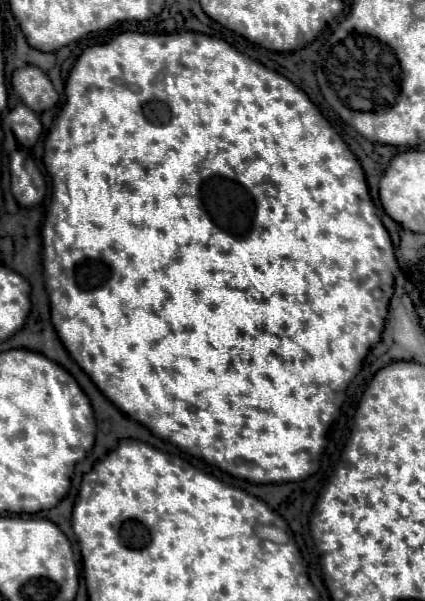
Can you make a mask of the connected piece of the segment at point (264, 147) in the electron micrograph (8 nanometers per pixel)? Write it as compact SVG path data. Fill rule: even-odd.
M123 32L123 33L122 33L122 34L119 34L119 35L117 35L117 36L115 36L115 37L114 37L114 38L113 38L113 40L110 40L110 41L109 41L109 42L106 42L106 43L103 43L103 44L99 44L99 45L94 45L94 46L90 46L90 47L88 47L88 48L87 48L87 50L85 50L85 52L83 52L83 54L81 54L81 56L79 56L79 60L77 60L77 64L75 64L75 68L73 68L73 70L71 70L71 72L70 72L70 74L69 74L69 76L68 76L68 78L67 78L67 79L66 79L66 82L65 82L65 87L64 87L64 88L65 88L65 96L67 96L67 102L65 102L65 106L63 106L63 110L61 110L61 112L59 112L59 116L57 116L57 118L55 118L55 122L53 122L53 128L51 128L51 132L49 132L49 136L47 136L47 138L45 138L45 156L43 156L43 160L45 160L45 166L47 166L47 172L49 172L49 174L51 174L51 182L53 182L53 194L52 194L52 198L51 198L51 203L50 203L50 204L49 204L49 205L48 205L48 207L47 207L47 212L46 212L46 215L45 215L45 219L44 219L44 222L43 222L43 227L42 227L42 240L43 240L43 268L44 268L44 275L45 275L45 282L46 282L46 288L47 288L47 291L48 291L48 295L49 295L49 299L50 299L50 300L49 300L49 301L50 301L50 311L51 311L51 320L53 320L53 324L55 324L55 330L57 330L57 334L59 334L59 338L61 338L61 342L63 342L63 344L65 344L65 348L67 348L67 352L69 352L69 354L71 354L71 356L73 356L73 360L75 360L75 362L77 362L77 364L79 364L79 366L81 366L81 368L83 368L83 370L85 370L85 372L87 372L87 376L89 376L89 378L91 378L91 380L93 380L93 382L95 382L95 384L97 384L97 388L99 388L99 390L101 390L101 392L103 392L103 394L105 394L105 396L107 396L107 398L109 398L109 400L111 400L111 402L113 402L113 404L115 404L115 406L117 406L117 408L119 408L119 410L121 410L121 412L125 412L125 414L127 414L127 416L129 416L129 418L133 418L133 420L137 420L137 422L141 422L141 424L145 424L145 426L147 426L147 428L149 428L149 430L151 430L151 432L153 432L153 434L155 434L155 436L159 436L159 438L165 438L165 440L169 440L169 442L171 442L171 444L175 444L175 446L179 446L179 448L181 448L181 450L185 450L185 452L189 452L189 454L191 454L191 456L195 456L195 458L201 458L201 460L205 460L205 462L209 462L209 464L215 464L215 466L219 466L219 468L221 468L221 470L225 470L225 472L229 472L229 474L231 474L231 476L235 476L235 478L241 478L241 480L249 480L249 482L255 482L255 484L273 484L273 482L297 482L297 480L305 480L305 478L307 478L307 476L311 476L311 474L315 474L315 472L317 472L317 468L319 468L319 460L321 460L321 454L323 454L323 448L325 448L325 434L327 434L327 428L329 428L329 426L331 426L331 422L333 422L333 420L335 420L335 418L337 418L337 414L339 414L339 410L341 410L341 404L343 404L343 400L345 400L345 390L347 390L347 386L349 386L349 384L351 384L351 380L353 380L353 378L355 378L355 376L357 376L357 372L359 372L359 366L361 366L361 362L363 362L363 358L365 358L365 356L367 356L367 352L369 352L369 350L371 350L371 348L373 348L373 346L375 346L375 344L377 344L377 342L379 342L379 340L381 340L381 332L383 332L383 324L385 324L385 316L387 316L387 306L389 306L389 298L391 298L391 296L393 296L393 293L394 293L394 275L393 275L393 270L399 270L399 265L398 265L398 263L397 263L397 260L396 260L396 258L395 258L395 254L394 254L394 246L393 246L393 244L392 244L392 241L391 241L391 238L389 238L389 234L387 234L387 230L385 230L385 226L383 226L383 222L381 222L381 220L379 220L379 218L375 218L375 206L373 206L373 202L371 202L371 198L369 198L369 190L367 190L367 182L366 182L366 178L365 178L365 174L364 174L364 171L363 171L363 168L361 168L361 164L359 164L359 162L357 162L357 158L355 158L355 154L353 154L353 152L351 152L351 150L349 150L349 146L347 146L347 144L345 144L345 142L343 142L343 140L341 140L341 136L339 136L339 134L337 134L337 132L335 132L335 130L333 130L333 128L331 128L331 124L329 124L329 122L327 122L327 120L325 120L325 118L323 118L323 114L321 114L321 112L319 112L319 110L317 110L317 106L315 106L315 104L313 104L313 102L311 102L311 100L309 100L309 96L307 96L307 94L305 94L305 92L303 92L303 90L299 90L299 88L297 88L297 86L295 86L295 84L293 84L293 82L289 82L289 80L287 80L287 78L283 78L283 76L279 76L279 74L275 74L275 72L271 72L271 70L267 70L267 68L265 68L265 66L263 66L263 64L259 64L259 62L255 62L255 60L253 60L253 58L249 58L249 56L245 56L245 54L243 54L243 52L239 52L239 50L235 50L235 48L233 48L233 46L229 46L229 44L227 44L227 42L225 42L225 40L217 40L217 38L211 38L211 36L205 36L205 34L199 34L199 32L175 32L175 34L141 34L141 32ZM363 218L367 218L367 222L369 222L369 224L371 224L371 222L373 222L373 220L377 220L377 222L375 222L375 224L371 224L371 226L373 226L373 234L375 234L375 236L373 236L373 238L371 238L371 226L369 226L369 224L367 224L367 222L365 222L365 220L363 220Z

